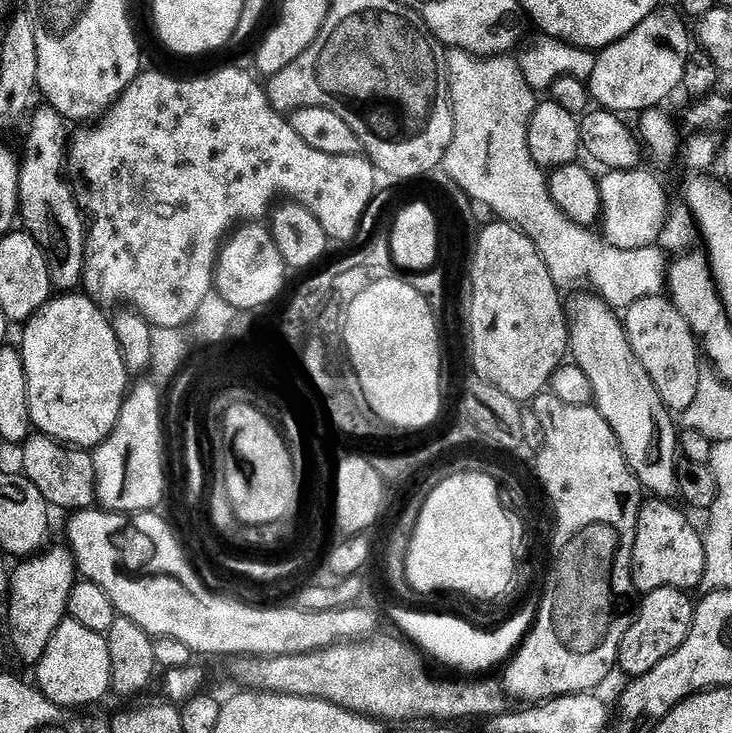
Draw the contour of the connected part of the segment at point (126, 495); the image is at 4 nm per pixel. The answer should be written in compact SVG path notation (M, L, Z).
M151 382L131 385L124 397L114 430L95 449L90 467L96 472L95 495L105 509L121 514L148 514L166 500L166 477L160 472L160 456L166 450L160 429L161 389Z

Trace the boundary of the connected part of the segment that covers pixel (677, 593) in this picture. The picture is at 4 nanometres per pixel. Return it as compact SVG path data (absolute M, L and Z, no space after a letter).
M662 587L647 593L638 616L625 632L618 648L618 660L627 677L646 674L655 668L668 655L672 655L686 640L693 624L695 601L685 589Z

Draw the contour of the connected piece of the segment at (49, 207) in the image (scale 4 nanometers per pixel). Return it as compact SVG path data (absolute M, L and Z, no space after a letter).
M49 106L38 108L31 113L27 121L27 124L29 123L28 137L24 140L24 156L22 152L19 157L20 207L18 216L22 224L24 220L23 227L27 231L38 234L44 256L48 259L53 289L76 290L81 287L84 278L86 217L76 201L76 193L73 192L69 177L66 175L70 124L58 114L58 110Z

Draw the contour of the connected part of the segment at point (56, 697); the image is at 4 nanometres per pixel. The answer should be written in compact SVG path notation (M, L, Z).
M65 618L54 630L46 654L34 666L34 683L40 693L60 708L84 708L96 704L104 695L112 692L112 667L110 650L105 633L86 630L79 622Z

